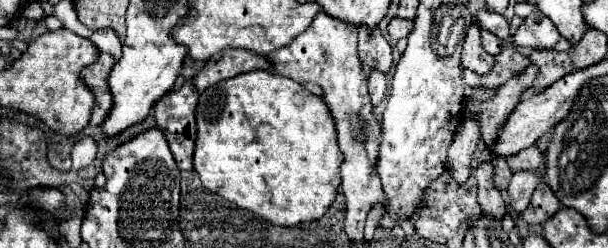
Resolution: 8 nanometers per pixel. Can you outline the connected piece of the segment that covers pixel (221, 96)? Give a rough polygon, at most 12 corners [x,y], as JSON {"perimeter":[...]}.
{"perimeter":[[271,71],[199,95],[205,189],[293,227],[335,201],[325,101]]}

